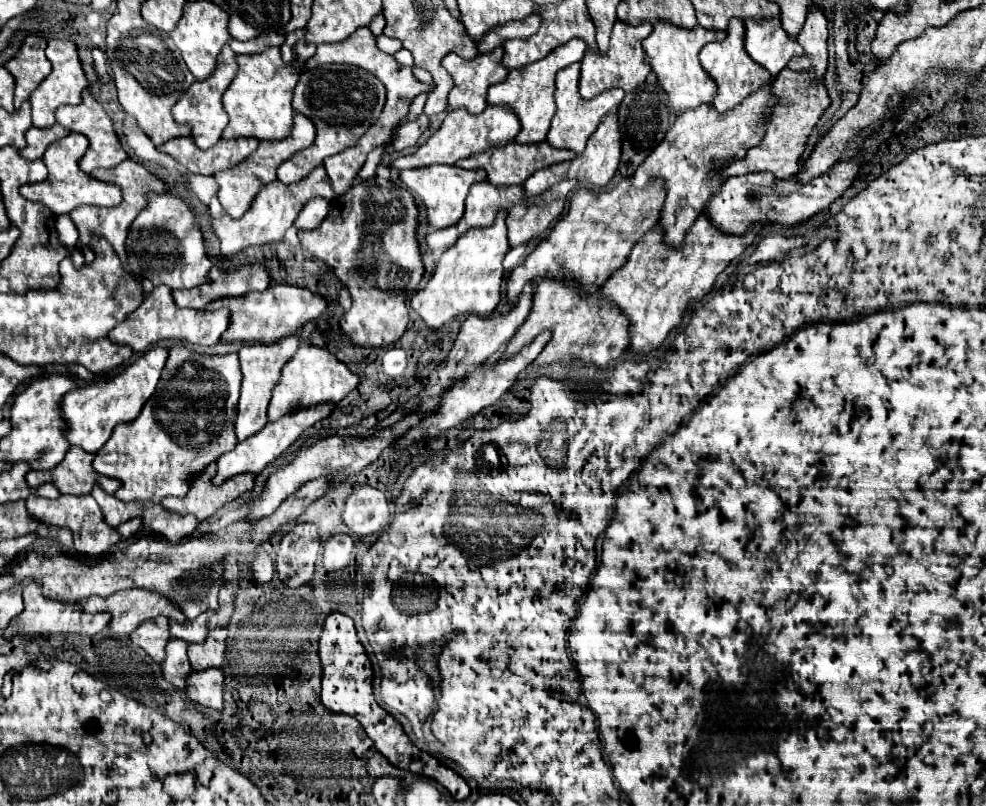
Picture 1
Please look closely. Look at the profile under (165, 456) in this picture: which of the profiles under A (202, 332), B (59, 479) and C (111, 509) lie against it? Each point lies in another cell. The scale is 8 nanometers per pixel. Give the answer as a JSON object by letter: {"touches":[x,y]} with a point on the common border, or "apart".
{"A":{"touches":[182,343]},"B":{"touches":[104,474]},"C":{"touches":[129,501]}}

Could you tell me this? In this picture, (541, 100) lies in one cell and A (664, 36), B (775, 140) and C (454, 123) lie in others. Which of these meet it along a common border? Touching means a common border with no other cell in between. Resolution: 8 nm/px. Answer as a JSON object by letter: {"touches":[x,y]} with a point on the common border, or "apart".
{"A":"apart","B":"apart","C":{"touches":[513,112]}}

